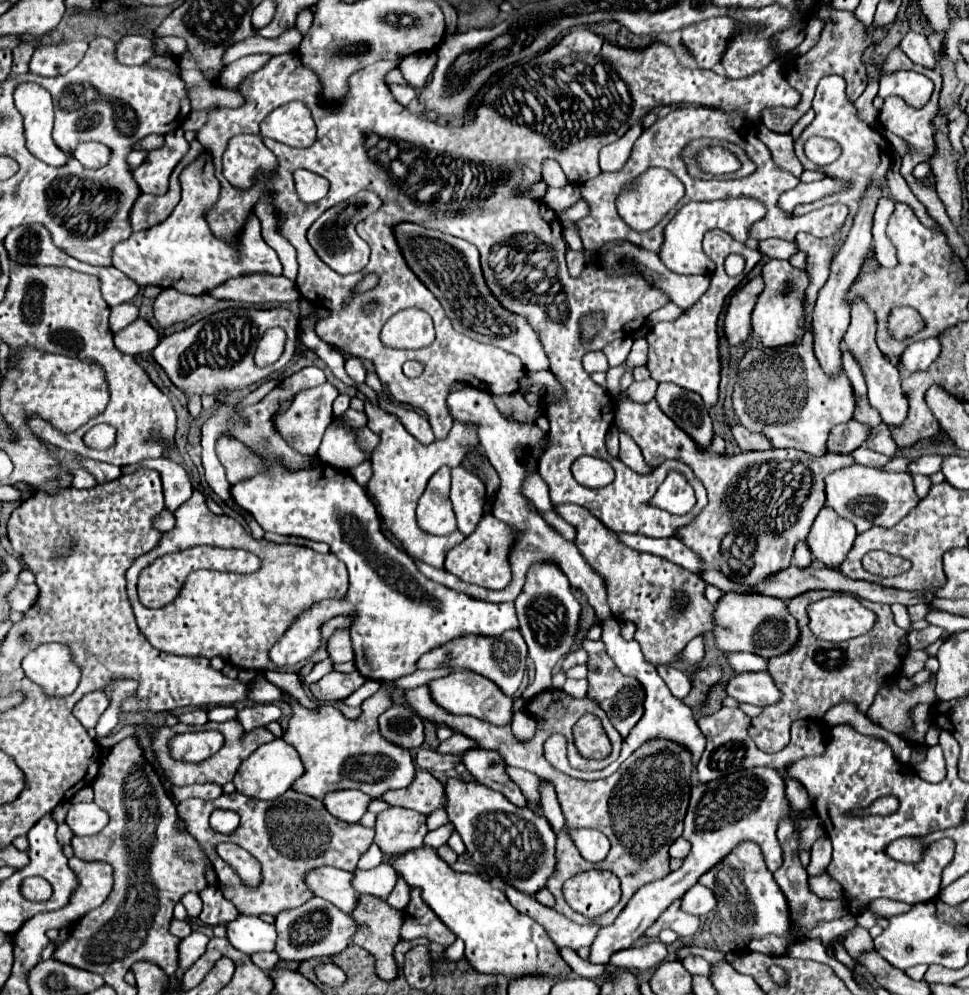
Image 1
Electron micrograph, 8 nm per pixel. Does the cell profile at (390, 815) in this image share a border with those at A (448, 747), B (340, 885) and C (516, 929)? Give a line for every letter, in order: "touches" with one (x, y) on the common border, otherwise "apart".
A: apart
B: apart
C: touches (405, 852)

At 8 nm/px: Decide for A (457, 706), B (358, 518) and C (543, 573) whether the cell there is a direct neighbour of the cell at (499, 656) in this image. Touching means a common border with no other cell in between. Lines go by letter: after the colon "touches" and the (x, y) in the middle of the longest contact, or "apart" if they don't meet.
A: touches (487, 679)
B: touches (463, 635)
C: touches (525, 643)

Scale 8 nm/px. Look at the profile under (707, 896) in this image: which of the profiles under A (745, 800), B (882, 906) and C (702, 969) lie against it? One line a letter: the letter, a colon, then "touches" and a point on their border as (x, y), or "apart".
A: touches (688, 889)
B: apart
C: apart

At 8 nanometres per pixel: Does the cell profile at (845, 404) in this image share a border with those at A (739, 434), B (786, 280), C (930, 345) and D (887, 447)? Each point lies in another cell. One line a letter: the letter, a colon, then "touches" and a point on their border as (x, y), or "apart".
A: touches (759, 433)
B: touches (784, 345)
C: apart
D: apart

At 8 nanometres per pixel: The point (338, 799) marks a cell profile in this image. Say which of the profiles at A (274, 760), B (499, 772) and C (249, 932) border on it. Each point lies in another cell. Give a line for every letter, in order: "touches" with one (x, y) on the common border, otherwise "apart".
A: apart
B: apart
C: apart

